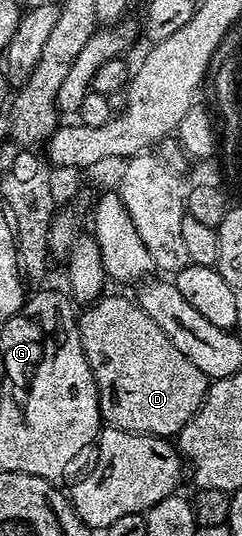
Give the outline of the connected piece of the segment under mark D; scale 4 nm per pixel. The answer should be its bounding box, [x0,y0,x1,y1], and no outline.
[79,294,210,439]

